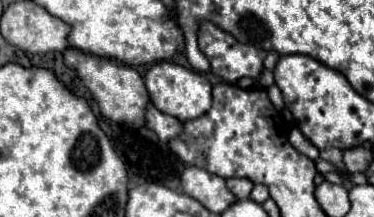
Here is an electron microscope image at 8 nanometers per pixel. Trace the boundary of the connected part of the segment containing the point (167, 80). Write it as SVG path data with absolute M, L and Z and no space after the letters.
M157 63L153 65L147 75L145 75L145 85L147 85L147 91L149 91L149 97L153 101L153 105L165 113L165 115L171 115L179 121L189 121L189 119L197 119L201 115L205 115L211 107L211 83L195 73L195 71L189 71L177 63Z

